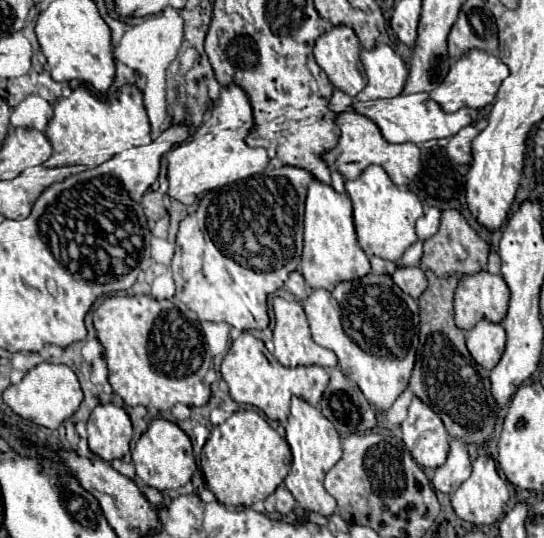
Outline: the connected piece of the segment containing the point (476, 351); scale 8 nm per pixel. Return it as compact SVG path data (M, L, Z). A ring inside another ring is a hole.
M480 321L474 329L466 331L466 345L478 365L492 371L500 361L506 345L506 333L500 323Z

